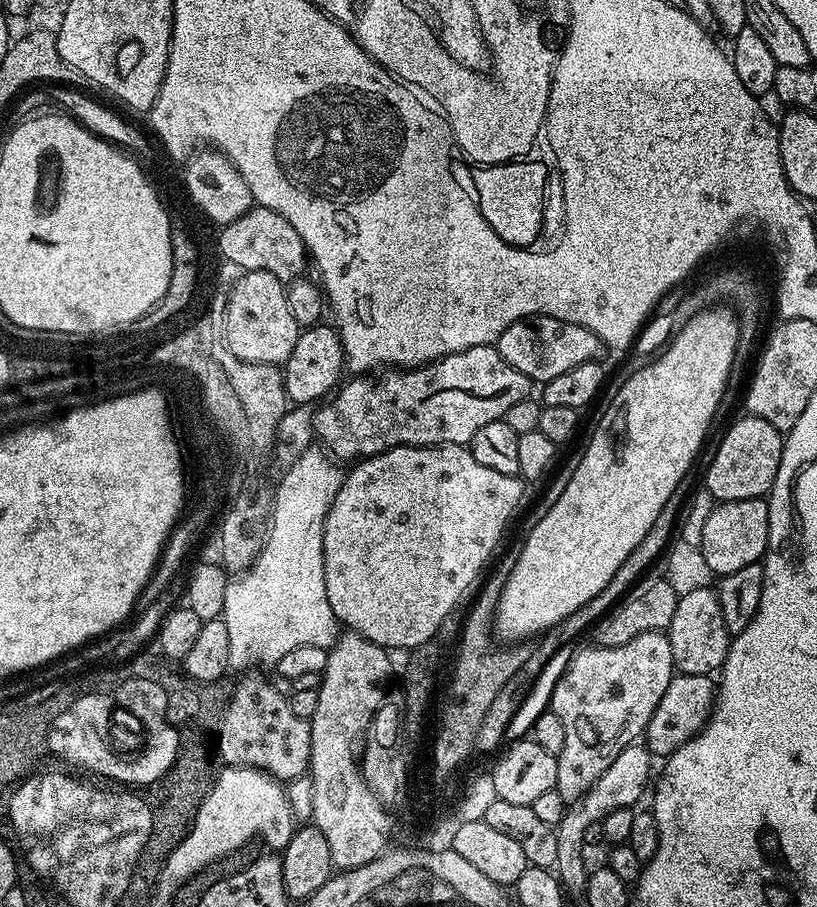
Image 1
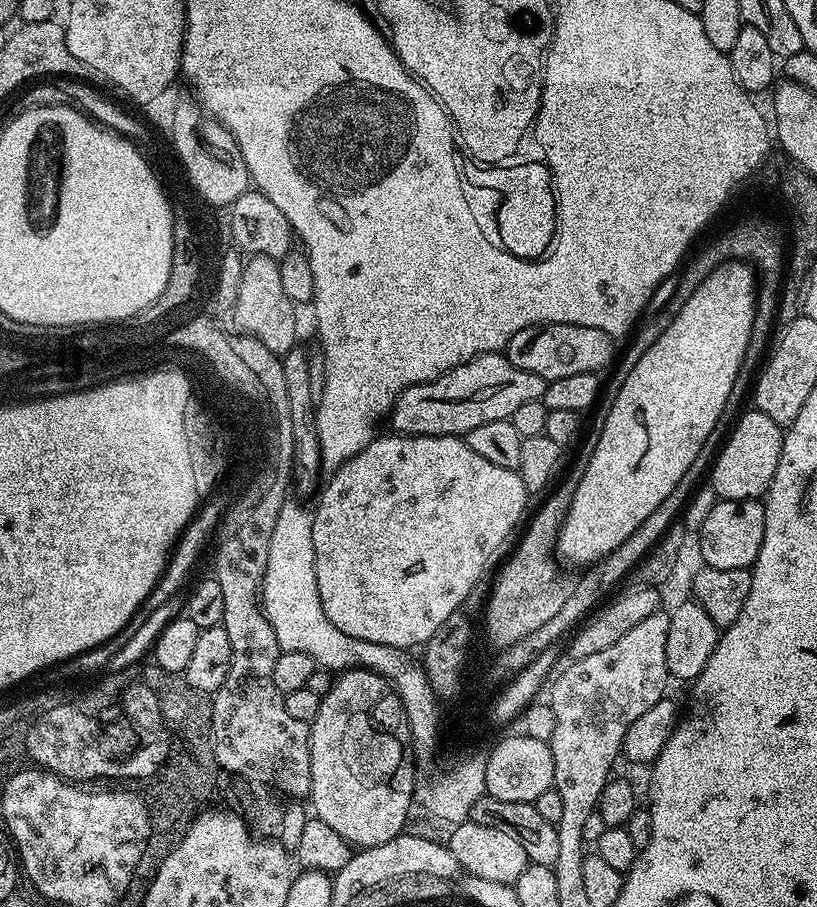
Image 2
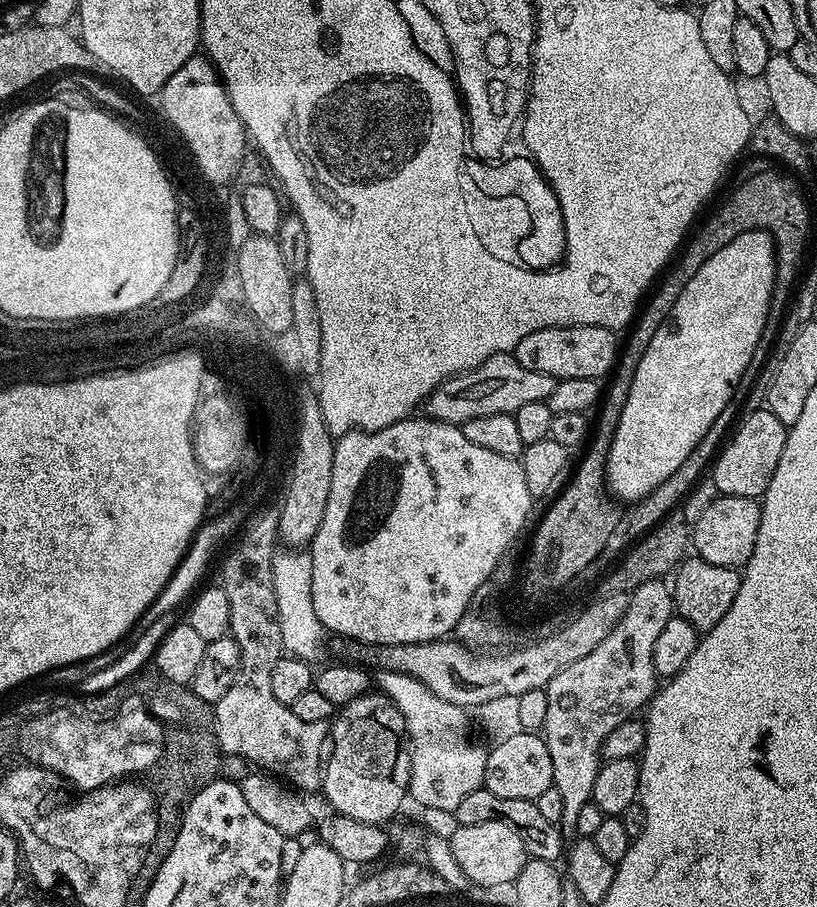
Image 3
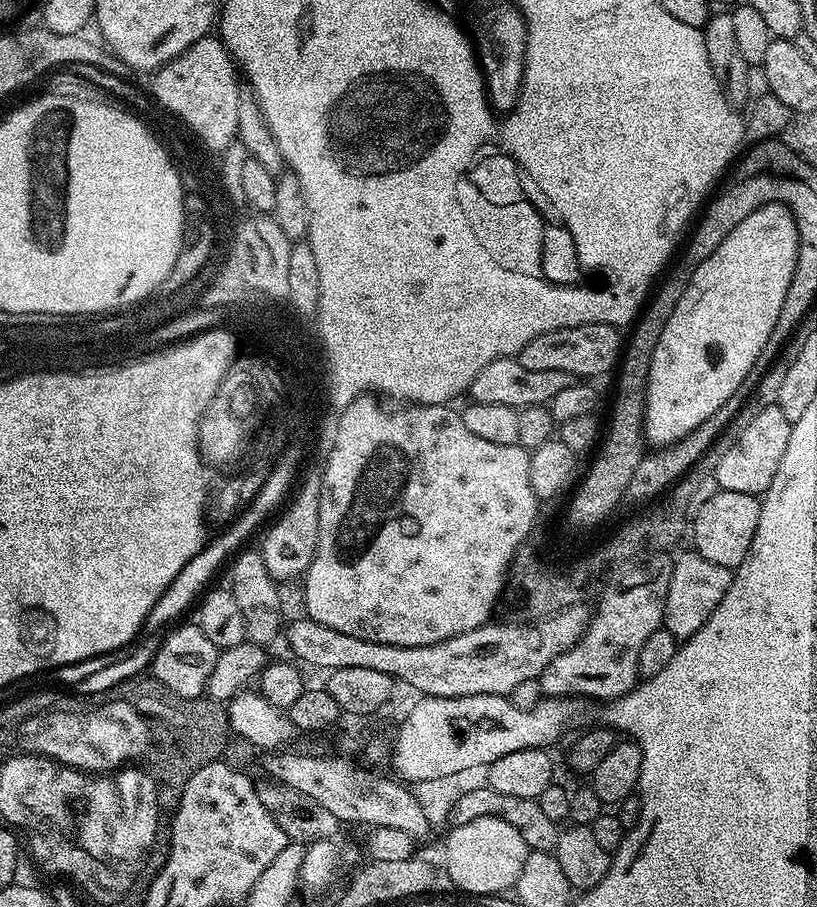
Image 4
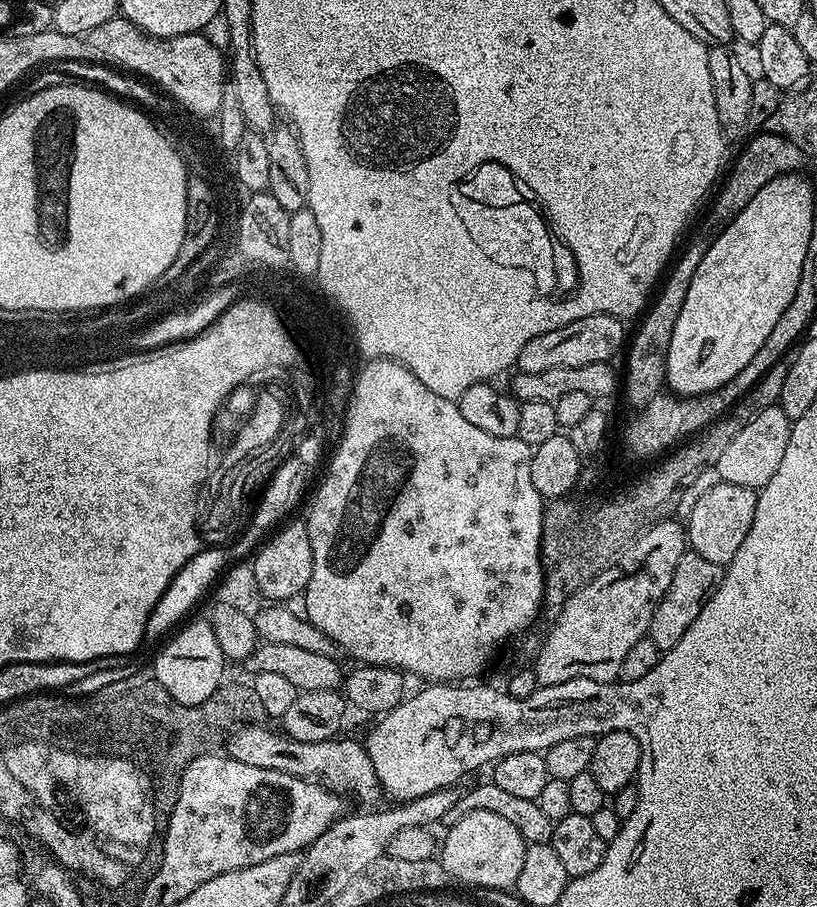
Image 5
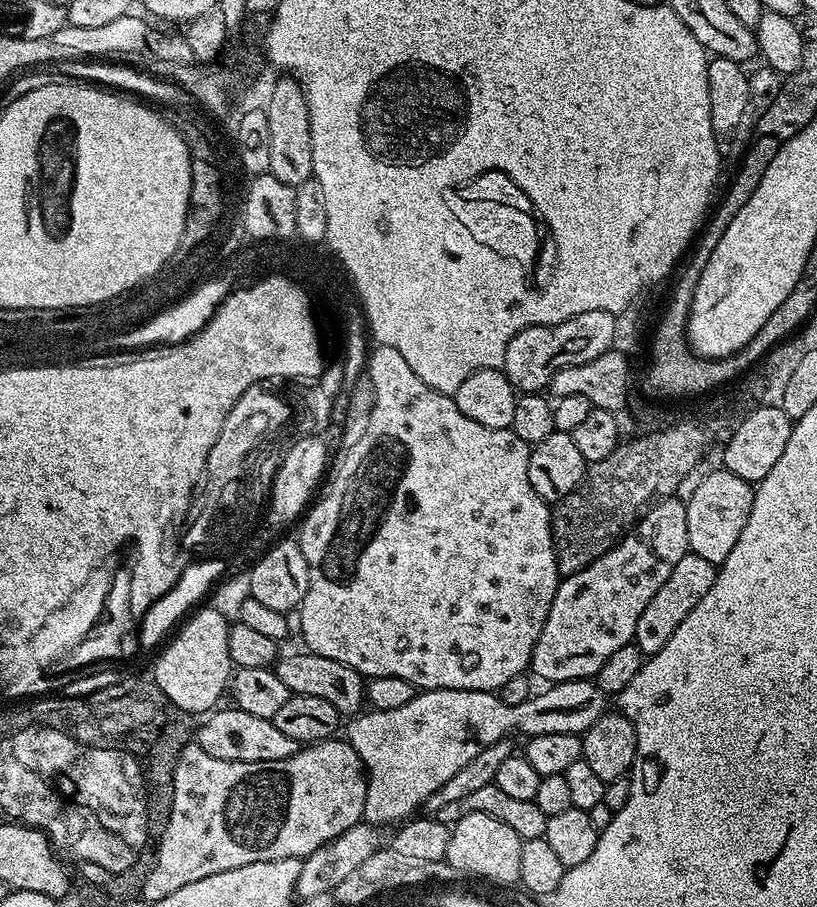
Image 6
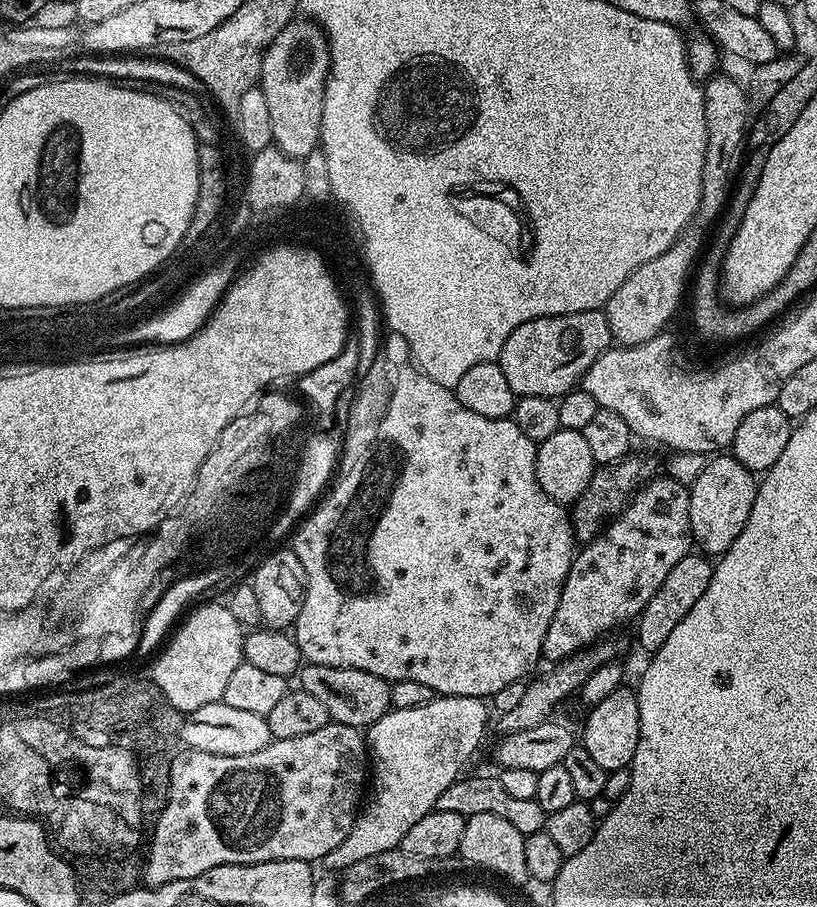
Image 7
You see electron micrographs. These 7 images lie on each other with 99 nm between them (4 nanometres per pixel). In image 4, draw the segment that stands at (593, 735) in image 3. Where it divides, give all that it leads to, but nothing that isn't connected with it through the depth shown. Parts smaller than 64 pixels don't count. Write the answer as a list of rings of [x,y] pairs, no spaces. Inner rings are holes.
[[[652,554],[648,558],[645,564],[632,566],[637,568],[629,567],[629,572],[617,584],[609,583],[599,593],[592,621],[583,638],[573,648],[554,658],[554,662],[550,662],[546,670],[542,670],[538,679],[544,696],[570,696],[607,702],[626,695],[631,688],[636,687],[640,676],[640,647],[664,623],[666,590],[670,586],[672,573],[671,555]]]

